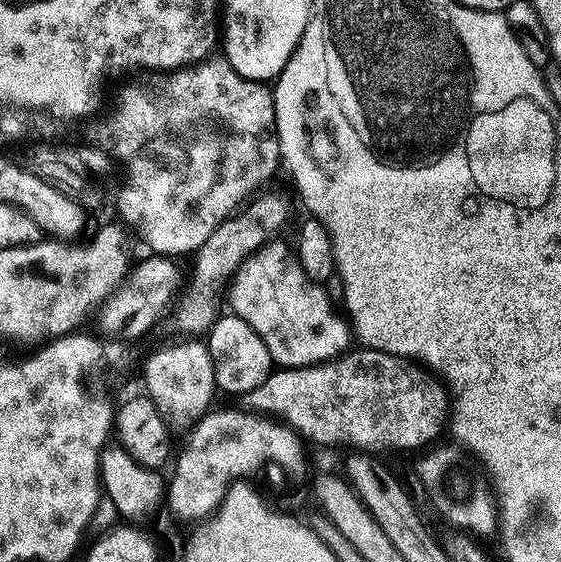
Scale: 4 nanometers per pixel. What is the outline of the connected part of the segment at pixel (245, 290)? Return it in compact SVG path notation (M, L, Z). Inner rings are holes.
M269 240L257 248L235 271L235 277L229 283L231 290L230 313L236 314L269 348L269 356L276 367L296 370L302 366L317 366L330 362L346 353L353 342L353 331L344 315L335 311L336 303L331 300L326 289L314 282L302 270L296 258L296 251L280 240Z

